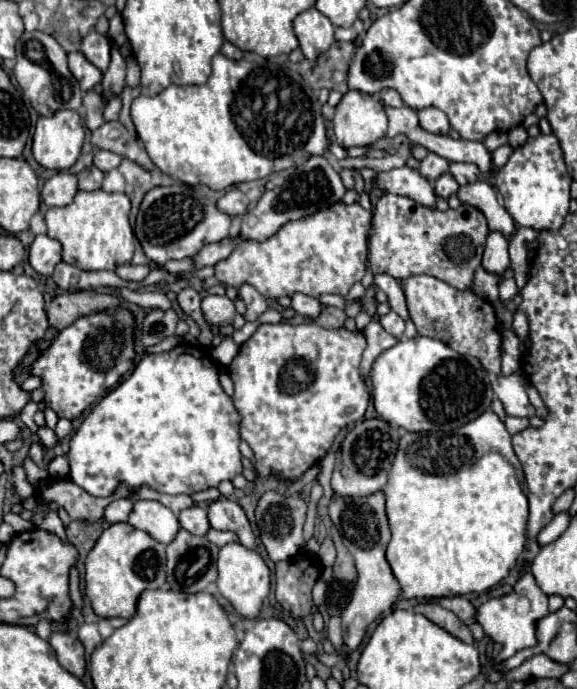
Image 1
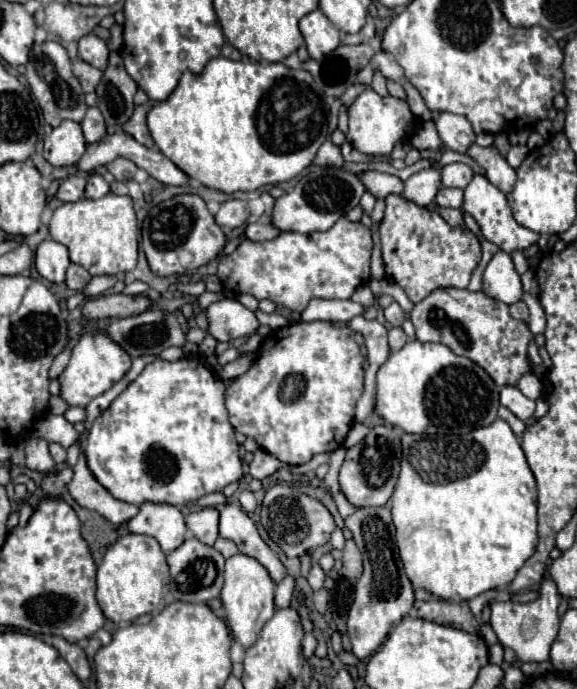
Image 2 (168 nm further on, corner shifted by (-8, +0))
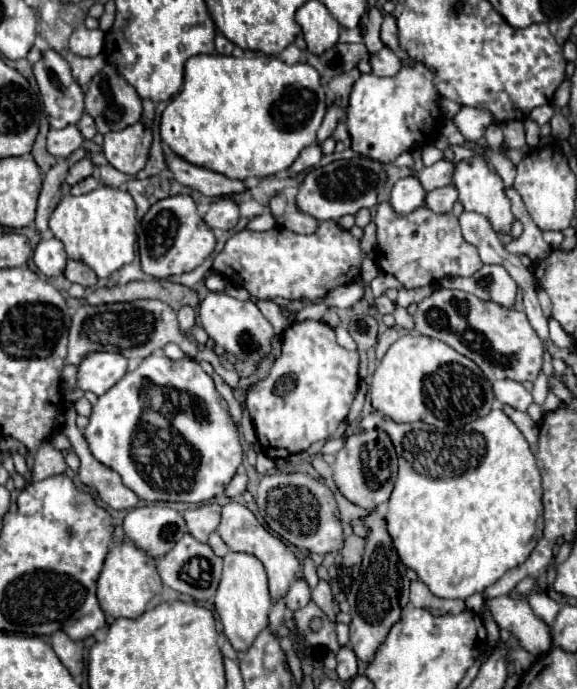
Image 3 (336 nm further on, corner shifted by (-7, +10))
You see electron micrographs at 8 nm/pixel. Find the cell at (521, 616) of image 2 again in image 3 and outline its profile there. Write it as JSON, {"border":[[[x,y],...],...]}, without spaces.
{"border":[[[495,596],[495,598],[489,598],[489,600],[485,602],[485,606],[487,606],[487,610],[491,612],[491,616],[493,616],[493,620],[497,622],[497,626],[509,630],[509,632],[519,640],[519,646],[521,646],[523,650],[531,652],[533,656],[543,656],[543,654],[549,652],[549,648],[551,648],[549,626],[533,614],[533,610],[529,608],[527,600],[513,600],[513,598],[509,598],[509,596]]]}

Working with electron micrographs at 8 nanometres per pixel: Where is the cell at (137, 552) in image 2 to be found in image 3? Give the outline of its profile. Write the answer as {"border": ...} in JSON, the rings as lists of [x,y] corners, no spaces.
{"border":[[[133,542],[115,544],[103,564],[101,576],[97,580],[97,598],[101,610],[111,618],[139,618],[149,600],[161,592],[161,578],[157,574],[157,562]]]}

